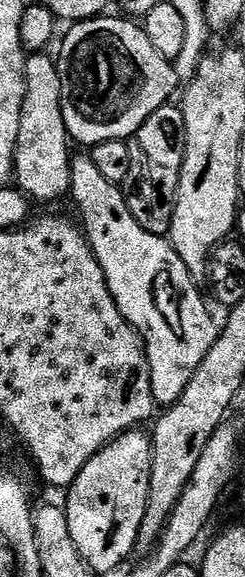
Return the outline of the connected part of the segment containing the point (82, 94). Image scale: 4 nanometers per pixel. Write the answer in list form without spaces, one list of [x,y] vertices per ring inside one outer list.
[[[99,16],[86,22],[75,22],[69,27],[62,47],[56,53],[56,65],[62,85],[62,111],[64,124],[75,143],[83,142],[86,148],[100,144],[104,140],[130,140],[134,133],[162,106],[171,101],[174,89],[178,86],[175,63],[160,56],[142,31],[137,21],[126,16]]]

